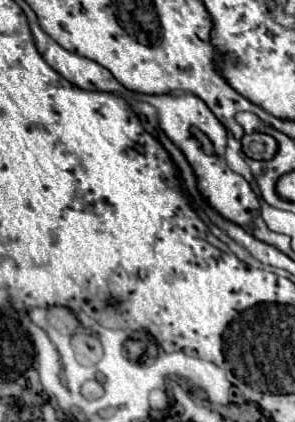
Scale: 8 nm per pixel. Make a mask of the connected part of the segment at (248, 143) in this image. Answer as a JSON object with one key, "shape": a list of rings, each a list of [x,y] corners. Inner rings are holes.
{"shape":[[[252,132],[242,136],[242,152],[252,160],[270,160],[278,150],[278,144],[272,136],[262,132]]]}

